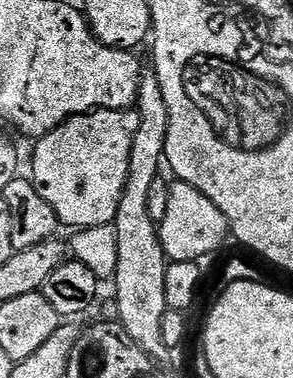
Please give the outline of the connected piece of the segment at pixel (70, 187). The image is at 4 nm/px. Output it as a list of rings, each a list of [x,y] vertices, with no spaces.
[[[97,109],[90,113],[79,113],[76,117],[71,117],[69,121],[65,121],[63,125],[59,125],[53,133],[47,133],[47,135],[35,142],[36,150],[32,153],[30,180],[36,186],[38,195],[42,195],[42,199],[46,199],[46,203],[50,203],[50,207],[54,207],[61,226],[67,227],[67,225],[72,225],[71,228],[77,230],[98,227],[99,225],[111,225],[115,222],[118,203],[122,199],[122,191],[126,187],[126,179],[130,171],[130,147],[134,143],[134,131],[138,131],[139,126],[140,114],[135,111],[127,109]]]

